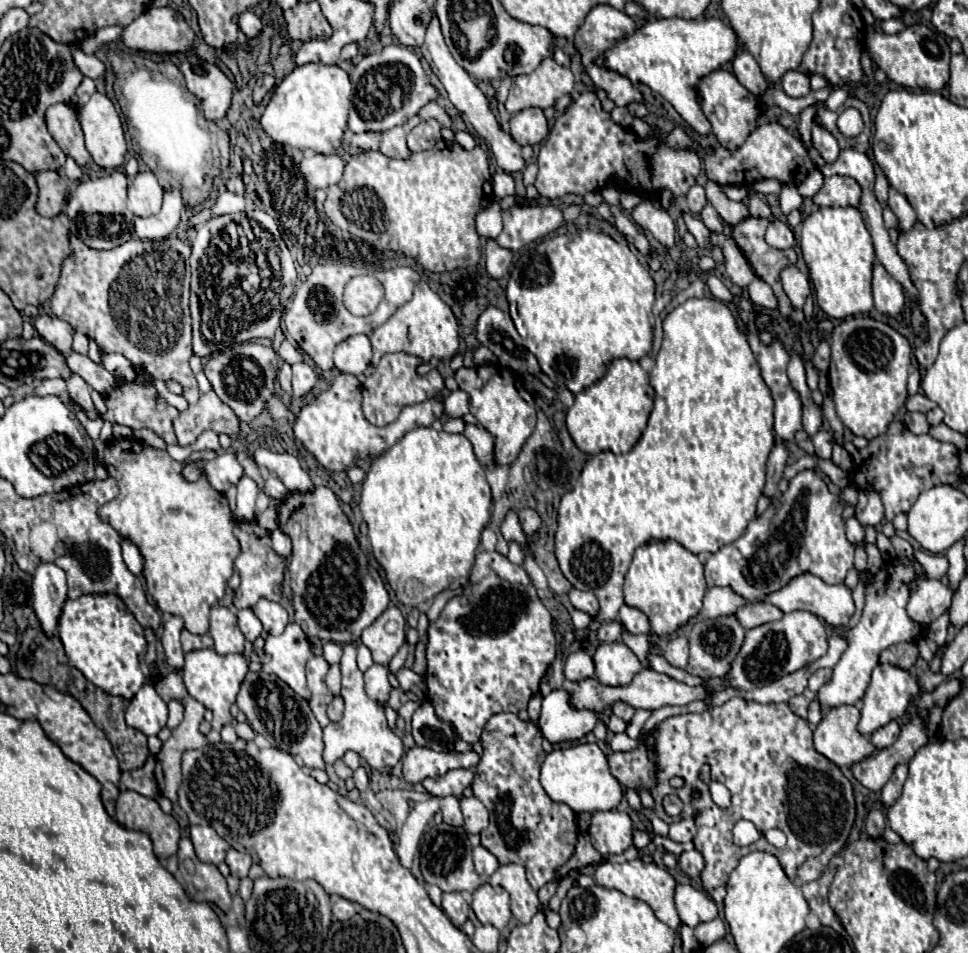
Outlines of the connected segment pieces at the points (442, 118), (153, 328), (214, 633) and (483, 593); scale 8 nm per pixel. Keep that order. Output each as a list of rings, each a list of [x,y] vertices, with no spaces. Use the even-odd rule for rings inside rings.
[[[428,102],[428,104],[424,104],[424,108],[420,108],[418,116],[420,116],[422,120],[436,118],[442,126],[452,126],[452,122],[450,122],[448,114],[446,114],[446,112],[444,112],[444,108],[440,108],[436,102]]]
[[[70,236],[70,244],[72,244],[74,254],[64,260],[60,280],[58,280],[56,290],[54,290],[54,296],[52,296],[52,300],[50,300],[52,312],[54,312],[60,320],[68,322],[76,332],[82,332],[82,334],[94,338],[94,340],[98,342],[98,346],[100,346],[102,352],[106,352],[106,354],[114,354],[114,352],[124,354],[134,366],[142,368],[144,372],[148,372],[150,376],[154,376],[154,378],[158,378],[158,380],[162,380],[162,382],[166,382],[168,378],[178,380],[178,382],[184,386],[184,398],[186,398],[190,404],[196,404],[196,400],[200,398],[200,390],[198,390],[196,378],[194,378],[194,374],[192,374],[192,370],[190,370],[190,364],[188,364],[188,362],[190,362],[190,356],[192,356],[192,328],[190,328],[190,326],[192,326],[192,320],[190,320],[188,314],[184,314],[184,312],[190,312],[190,310],[188,310],[190,286],[188,286],[188,282],[186,282],[186,258],[182,258],[180,252],[176,252],[176,250],[172,248],[172,244],[170,244],[168,238],[162,240],[162,248],[154,248],[154,244],[158,244],[158,242],[140,240],[140,238],[128,240],[128,242],[120,244],[118,248],[112,248],[112,250],[92,250],[92,248],[88,248],[88,246],[86,246],[80,238],[76,238],[76,236]]]
[[[212,606],[210,610],[210,636],[214,638],[214,650],[218,654],[238,652],[244,650],[244,634],[238,628],[236,614],[224,606]]]
[[[480,552],[470,572],[470,586],[466,588],[466,594],[452,598],[442,610],[440,618],[428,628],[428,700],[434,704],[438,718],[450,722],[456,728],[458,738],[474,744],[480,740],[484,724],[490,720],[490,716],[498,712],[516,714],[518,710],[526,708],[530,696],[538,692],[542,676],[556,658],[556,648],[558,644],[554,636],[552,616],[540,602],[526,570],[512,564],[498,552]],[[474,588],[480,590],[480,600],[476,604],[470,604],[470,598],[474,598]]]

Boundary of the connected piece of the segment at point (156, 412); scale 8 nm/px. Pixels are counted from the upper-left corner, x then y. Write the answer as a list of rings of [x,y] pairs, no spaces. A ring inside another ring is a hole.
[[[118,384],[114,388],[114,392],[110,396],[106,396],[106,406],[108,406],[108,412],[104,414],[104,420],[110,420],[112,424],[114,422],[126,424],[132,430],[148,428],[148,430],[156,432],[162,440],[166,440],[166,444],[178,444],[178,440],[172,432],[172,420],[178,414],[178,410],[168,406],[164,400],[158,400],[154,388],[150,388],[146,384]]]

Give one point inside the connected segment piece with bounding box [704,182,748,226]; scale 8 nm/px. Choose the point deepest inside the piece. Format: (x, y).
(732, 212)

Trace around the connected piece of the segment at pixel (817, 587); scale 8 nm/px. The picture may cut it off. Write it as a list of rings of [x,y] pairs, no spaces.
[[[812,574],[796,576],[796,580],[790,580],[784,588],[780,588],[780,592],[772,592],[772,596],[764,596],[762,602],[770,602],[776,608],[780,608],[782,612],[808,610],[808,612],[824,618],[832,626],[848,626],[848,622],[850,622],[850,618],[854,614],[852,592],[844,584],[830,586],[830,584],[822,582],[818,576],[812,576]]]

